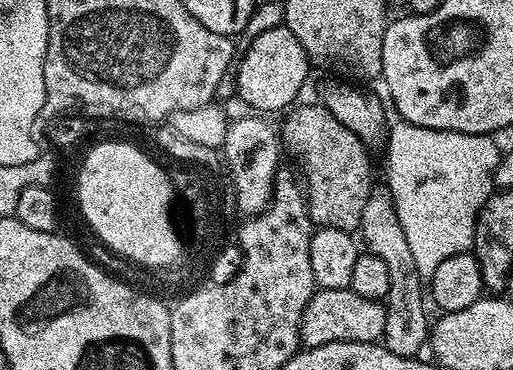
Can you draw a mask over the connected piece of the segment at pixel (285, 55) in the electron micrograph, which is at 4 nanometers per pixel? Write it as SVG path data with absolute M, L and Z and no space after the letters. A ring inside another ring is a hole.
M284 27L260 33L240 61L235 67L236 96L242 97L253 108L250 110L261 115L280 114L288 110L298 100L296 97L300 95L311 72L309 57L303 47L299 47L299 39L295 39L295 35Z

